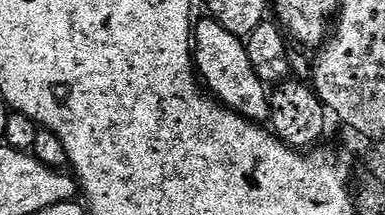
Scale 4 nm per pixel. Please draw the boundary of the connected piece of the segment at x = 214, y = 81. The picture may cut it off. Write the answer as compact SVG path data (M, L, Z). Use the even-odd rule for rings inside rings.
M203 16L200 22L198 19L194 23L193 61L202 85L227 109L231 110L234 114L240 114L242 118L248 118L250 122L256 124L266 123L270 119L271 100L269 97L269 87L266 82L261 80L261 76L257 76L257 72L253 72L253 63L249 61L246 41L237 37L233 32L229 32L229 28L221 28L221 24L216 18Z

